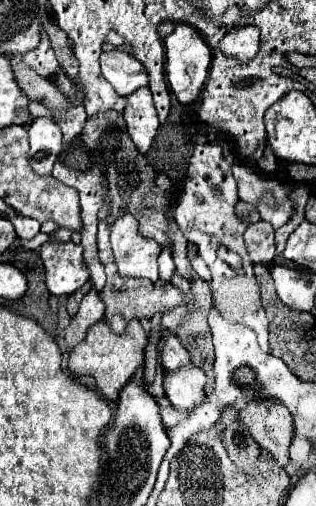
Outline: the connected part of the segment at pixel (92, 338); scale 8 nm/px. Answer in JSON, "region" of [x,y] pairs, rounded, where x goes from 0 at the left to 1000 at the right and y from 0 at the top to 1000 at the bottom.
{"region":[[[320,632],[301,648],[288,648],[256,680],[244,680],[225,696],[225,739],[231,743],[294,743],[307,767],[339,791],[370,791],[389,763],[415,751],[434,727],[453,723],[453,692],[465,684],[465,664],[440,640],[440,632],[415,632],[389,660],[351,656],[351,648]]]}

